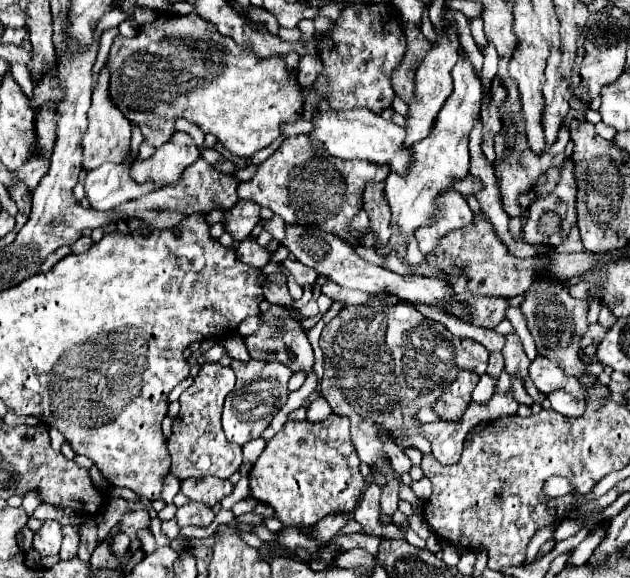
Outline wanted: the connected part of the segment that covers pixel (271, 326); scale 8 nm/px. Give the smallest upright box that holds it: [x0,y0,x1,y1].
[244,306,314,376]

